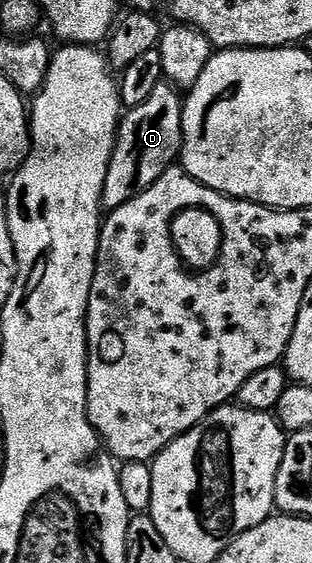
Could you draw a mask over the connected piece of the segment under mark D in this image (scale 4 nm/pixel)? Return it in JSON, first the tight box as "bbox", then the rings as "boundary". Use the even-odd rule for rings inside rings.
{"bbox":[103,84,184,212],"boundary":[[[161,84],[150,92],[150,100],[146,100],[146,104],[131,107],[123,115],[106,172],[103,209],[111,212],[122,208],[122,204],[136,197],[140,191],[153,186],[162,172],[177,161],[183,143],[184,104],[181,95],[171,85]]]}

